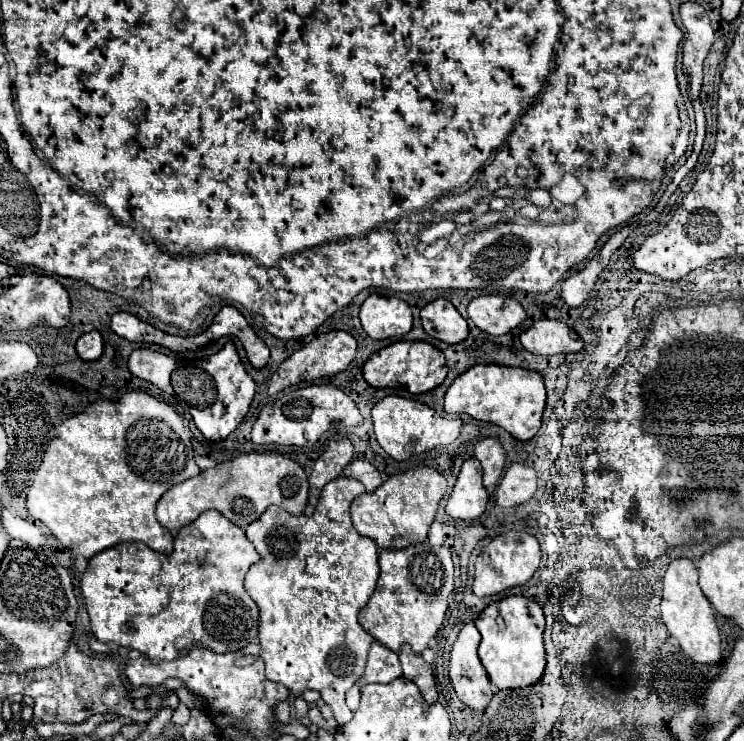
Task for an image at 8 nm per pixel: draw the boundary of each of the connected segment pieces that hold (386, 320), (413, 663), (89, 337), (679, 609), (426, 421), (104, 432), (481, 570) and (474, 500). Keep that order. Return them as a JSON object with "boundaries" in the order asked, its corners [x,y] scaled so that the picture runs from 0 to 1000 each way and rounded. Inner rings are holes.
{"boundaries":[[[[500,395],[484,414],[484,436],[500,457],[540,455],[554,444],[554,422],[540,404]]],[[[548,868],[540,870],[535,884],[538,884],[543,914],[562,924],[562,930],[567,933],[567,938],[570,938],[570,943],[575,949],[586,946],[589,935],[586,935],[586,924],[583,924],[583,906],[581,906],[581,900],[567,889],[567,884],[554,881]]],[[[121,447],[113,449],[105,460],[102,460],[102,476],[113,484],[113,487],[124,487],[132,484],[137,479],[137,455],[132,447]]],[[[906,754],[892,776],[890,792],[890,838],[903,860],[911,862],[917,879],[935,895],[954,897],[968,892],[968,852],[962,843],[962,827],[957,814],[946,806],[944,795],[938,792],[938,768],[927,754]]],[[[522,533],[505,544],[500,549],[500,568],[511,603],[532,622],[543,622],[554,614],[608,598],[621,576],[618,565],[599,565],[583,552],[575,552],[575,547],[535,533]]],[[[175,528],[159,541],[126,541],[110,557],[83,568],[54,630],[38,638],[35,687],[43,698],[56,703],[91,744],[113,754],[124,754],[129,746],[169,730],[191,730],[212,746],[231,746],[234,725],[223,711],[212,709],[207,684],[231,655],[263,638],[269,638],[269,633],[261,622],[255,587],[242,560],[194,528]]],[[[685,717],[685,719],[669,722],[667,727],[661,727],[653,735],[653,741],[645,752],[645,762],[637,765],[640,768],[637,800],[642,806],[651,806],[651,803],[667,803],[677,795],[702,789],[718,776],[723,762],[726,762],[726,733],[718,722],[712,722],[707,717]]],[[[632,617],[624,622],[610,663],[599,679],[599,692],[608,700],[624,700],[634,703],[645,698],[653,687],[656,665],[648,655],[648,630],[640,617]]]]}

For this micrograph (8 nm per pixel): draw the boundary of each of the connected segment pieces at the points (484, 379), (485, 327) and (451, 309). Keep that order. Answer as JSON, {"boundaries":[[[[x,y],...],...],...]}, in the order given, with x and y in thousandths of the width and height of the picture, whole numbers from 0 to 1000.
{"boundaries":[[[[637,493],[621,506],[616,506],[616,511],[602,522],[597,536],[597,555],[605,560],[626,557],[642,568],[672,574],[688,590],[710,595],[726,579],[731,544],[734,525],[726,503],[677,493]]],[[[648,398],[632,406],[629,428],[642,444],[659,452],[680,452],[707,430],[707,420],[688,401]]],[[[586,404],[567,414],[565,430],[570,447],[597,463],[618,463],[629,455],[629,439],[613,414],[599,404]]]]}

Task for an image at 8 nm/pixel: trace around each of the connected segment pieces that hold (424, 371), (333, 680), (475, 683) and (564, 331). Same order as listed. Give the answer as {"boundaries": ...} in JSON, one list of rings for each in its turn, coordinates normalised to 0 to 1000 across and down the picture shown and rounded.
{"boundaries":[[[[532,460],[511,474],[505,474],[487,495],[489,511],[495,520],[513,525],[513,522],[546,522],[551,530],[573,530],[591,520],[599,511],[599,484],[591,471],[570,460]]],[[[454,644],[433,660],[419,698],[395,698],[382,687],[360,684],[352,698],[331,714],[331,725],[352,749],[352,757],[339,762],[333,771],[331,795],[349,822],[347,862],[352,873],[349,887],[358,895],[358,914],[368,922],[379,922],[395,938],[403,938],[409,930],[427,933],[435,949],[446,954],[454,978],[473,970],[473,960],[465,954],[462,938],[478,922],[484,908],[489,908],[500,868],[500,857],[495,857],[495,852],[481,841],[481,825],[503,800],[511,773],[508,735],[495,725],[481,722],[468,692],[470,679],[489,663],[492,660],[484,649]]],[[[629,838],[610,865],[602,911],[618,946],[637,960],[651,960],[664,938],[664,927],[642,889],[642,868],[645,852],[640,849],[637,838]]],[[[728,430],[715,441],[702,447],[699,463],[707,474],[720,479],[745,479],[745,476],[772,476],[785,468],[777,449],[772,449],[755,433]]]]}

